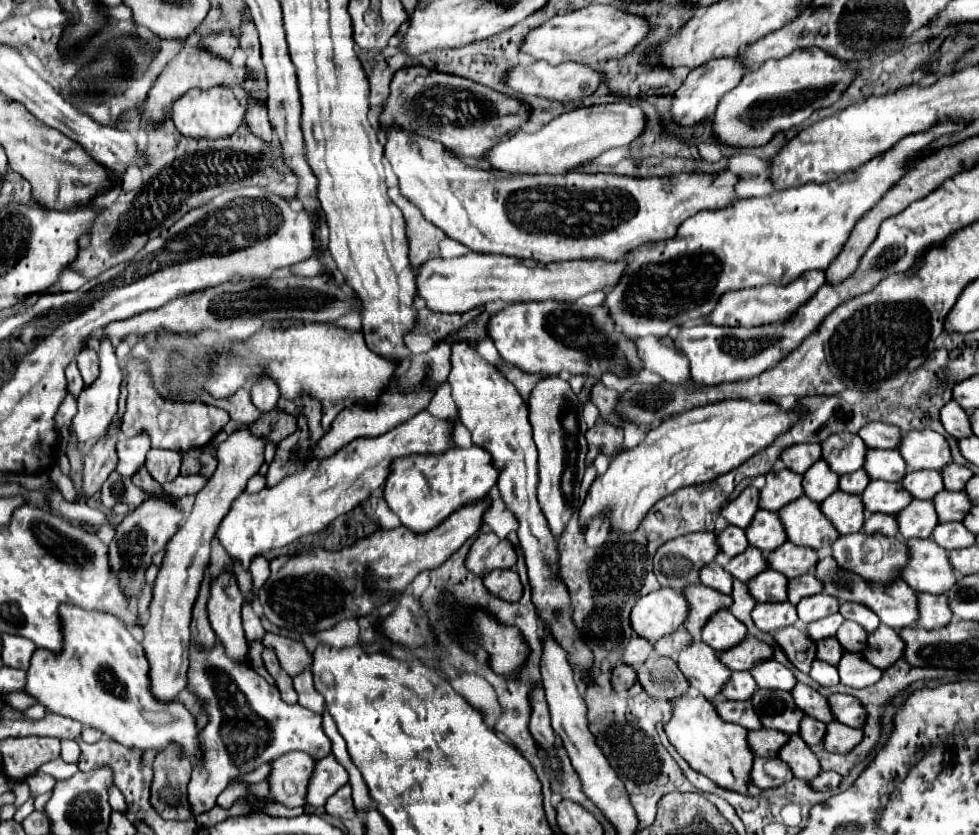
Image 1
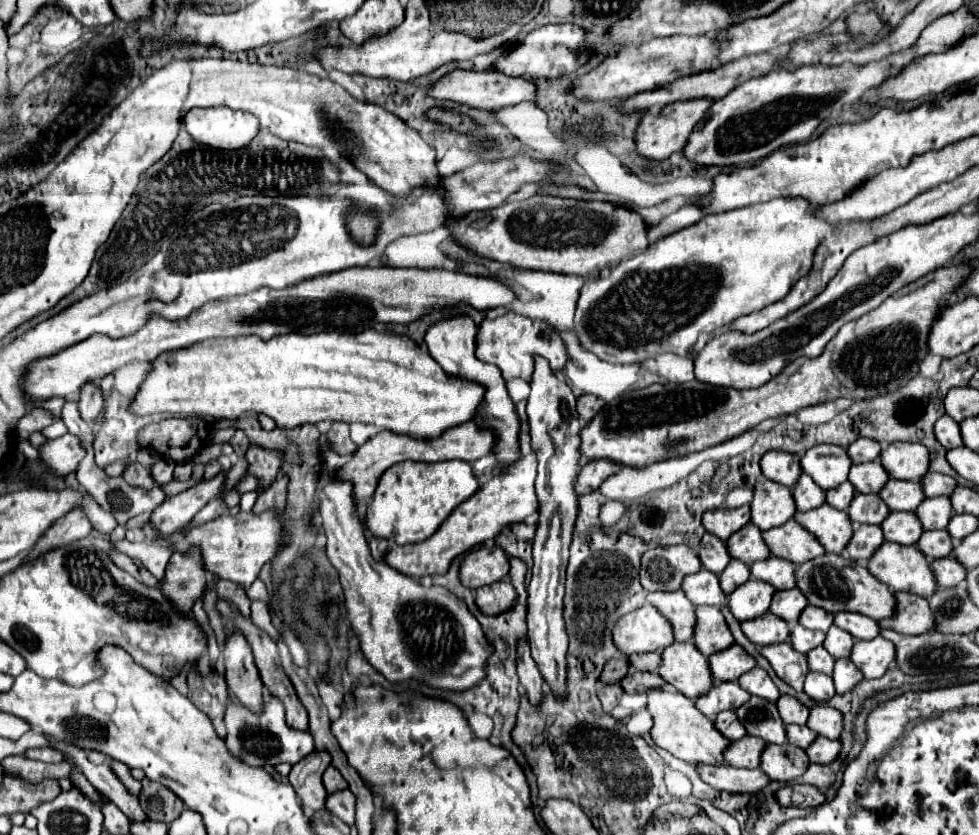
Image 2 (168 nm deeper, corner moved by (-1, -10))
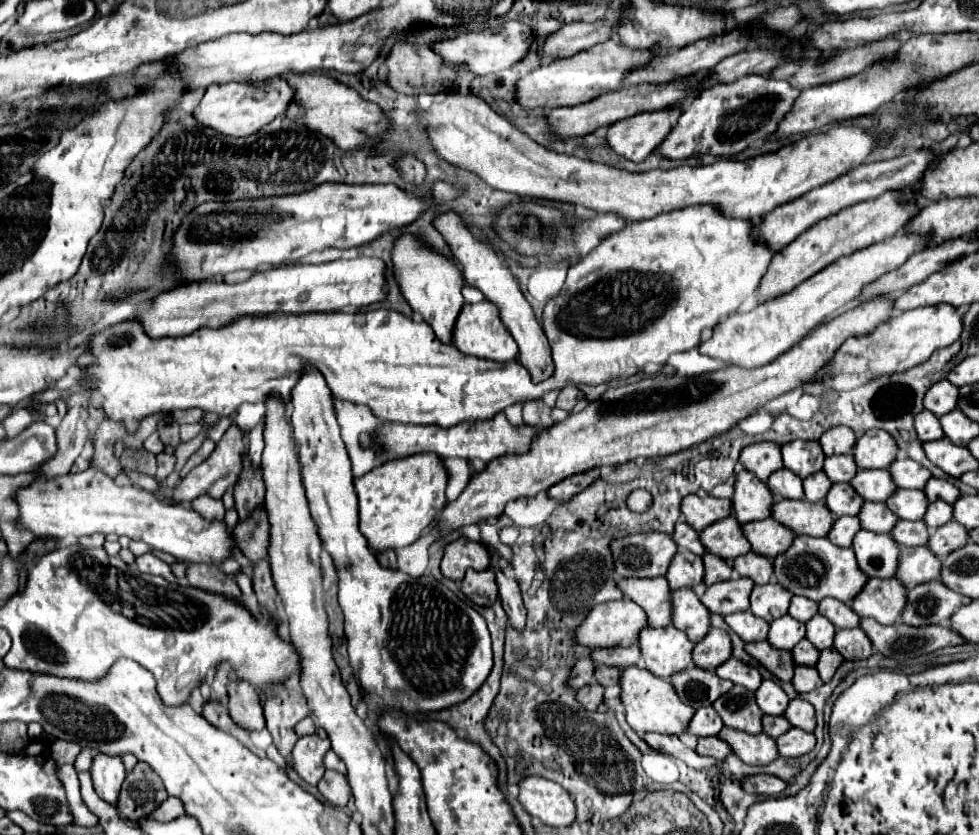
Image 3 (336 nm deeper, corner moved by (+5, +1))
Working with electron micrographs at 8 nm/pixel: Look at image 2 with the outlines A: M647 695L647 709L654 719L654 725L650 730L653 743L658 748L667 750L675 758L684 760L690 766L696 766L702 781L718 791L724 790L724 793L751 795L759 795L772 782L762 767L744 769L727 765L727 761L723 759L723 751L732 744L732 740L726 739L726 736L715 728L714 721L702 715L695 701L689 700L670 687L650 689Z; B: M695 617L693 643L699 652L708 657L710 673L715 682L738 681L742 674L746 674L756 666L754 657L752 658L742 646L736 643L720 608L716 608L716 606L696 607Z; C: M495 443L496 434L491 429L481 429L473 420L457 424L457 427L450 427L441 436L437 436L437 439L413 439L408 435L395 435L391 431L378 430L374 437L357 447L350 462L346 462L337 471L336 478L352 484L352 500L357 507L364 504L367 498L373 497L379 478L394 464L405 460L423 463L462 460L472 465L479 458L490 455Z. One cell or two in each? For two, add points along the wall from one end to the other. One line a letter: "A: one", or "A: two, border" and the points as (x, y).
A: two, border (726, 765), (698, 764), (696, 766)
B: two, border (735, 643), (721, 650), (708, 657)
C: one

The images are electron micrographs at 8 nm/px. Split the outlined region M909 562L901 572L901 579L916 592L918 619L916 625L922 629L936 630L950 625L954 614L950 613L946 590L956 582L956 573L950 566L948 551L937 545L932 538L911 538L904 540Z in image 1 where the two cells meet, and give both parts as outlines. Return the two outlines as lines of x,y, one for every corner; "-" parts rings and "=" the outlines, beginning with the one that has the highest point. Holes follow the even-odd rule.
932,538
904,540
909,562
901,572
901,579
916,593
946,594
956,582
950,566
948,551
=
916,593
918,619
916,625
922,629
936,630
950,625
954,614
950,613
946,594

